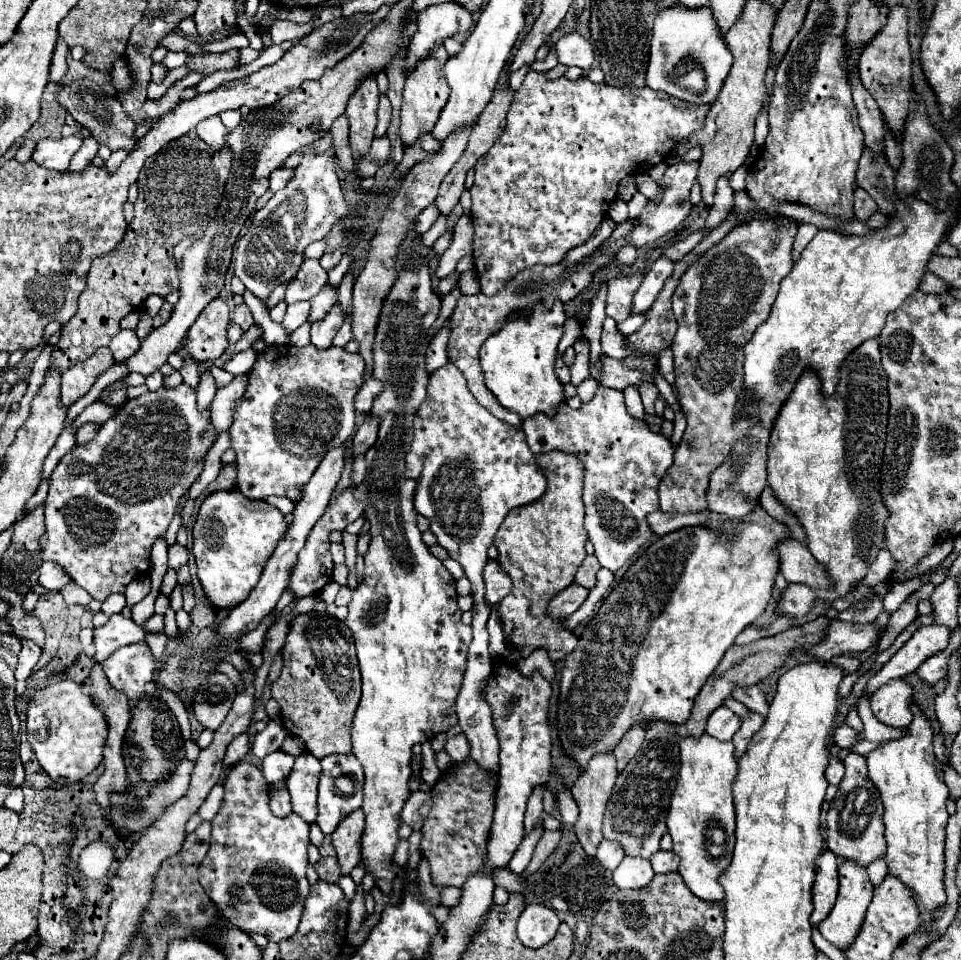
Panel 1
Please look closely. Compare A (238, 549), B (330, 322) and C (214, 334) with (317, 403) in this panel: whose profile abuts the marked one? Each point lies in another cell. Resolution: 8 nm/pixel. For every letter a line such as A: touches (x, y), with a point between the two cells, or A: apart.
A: touches (246, 496)
B: touches (321, 348)
C: apart

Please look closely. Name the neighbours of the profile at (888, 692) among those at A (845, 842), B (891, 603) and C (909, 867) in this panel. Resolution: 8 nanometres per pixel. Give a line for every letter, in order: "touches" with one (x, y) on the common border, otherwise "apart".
A: apart
B: apart
C: touches (911, 714)

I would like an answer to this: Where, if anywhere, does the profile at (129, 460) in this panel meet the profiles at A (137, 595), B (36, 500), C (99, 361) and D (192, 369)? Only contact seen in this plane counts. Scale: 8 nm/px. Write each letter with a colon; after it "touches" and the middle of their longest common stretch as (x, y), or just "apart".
A: touches (133, 578)
B: touches (47, 492)
C: apart
D: touches (188, 386)

